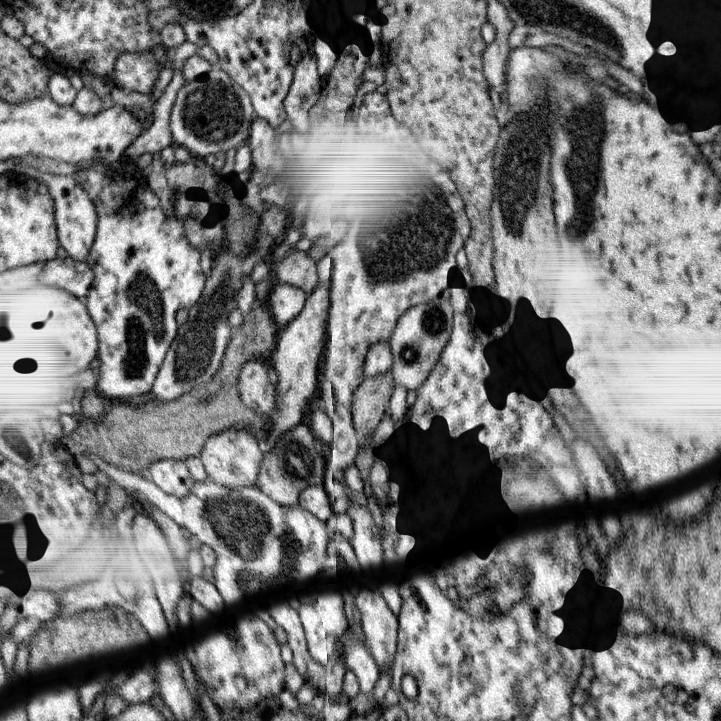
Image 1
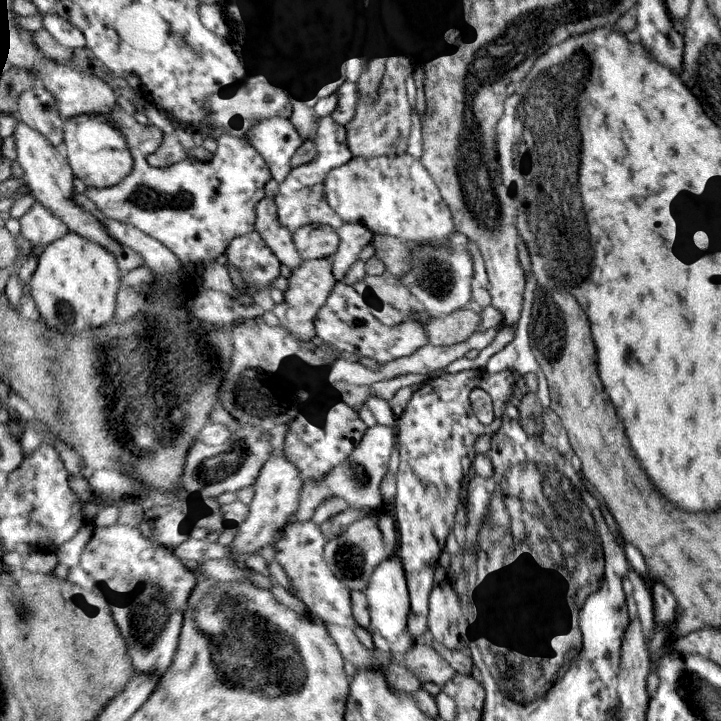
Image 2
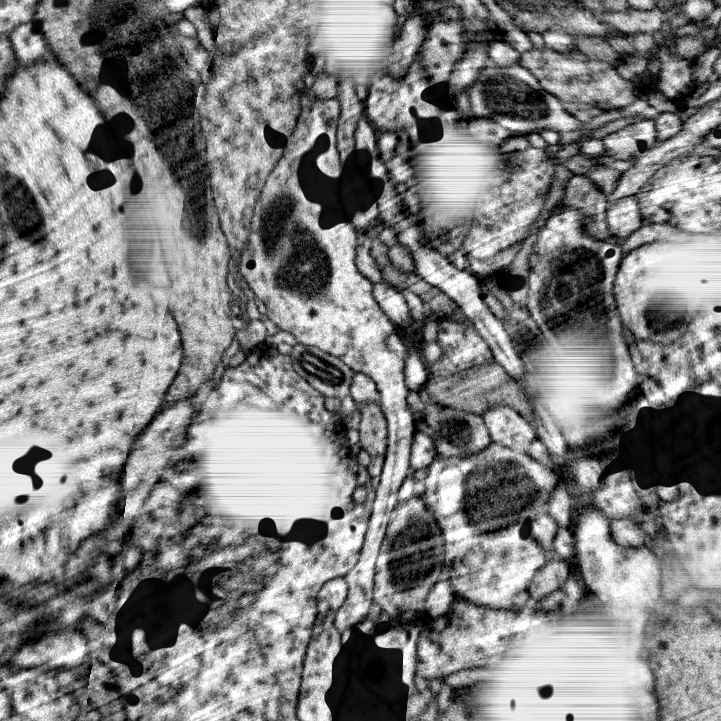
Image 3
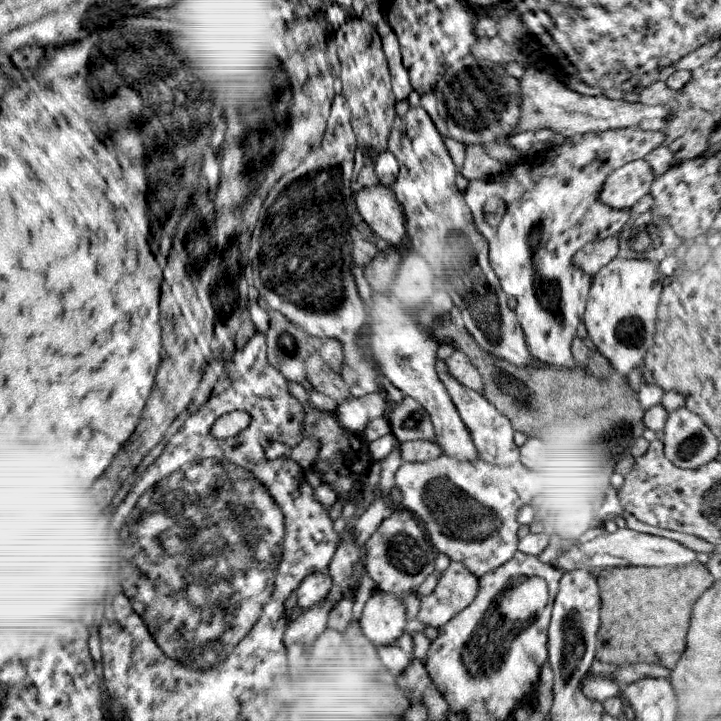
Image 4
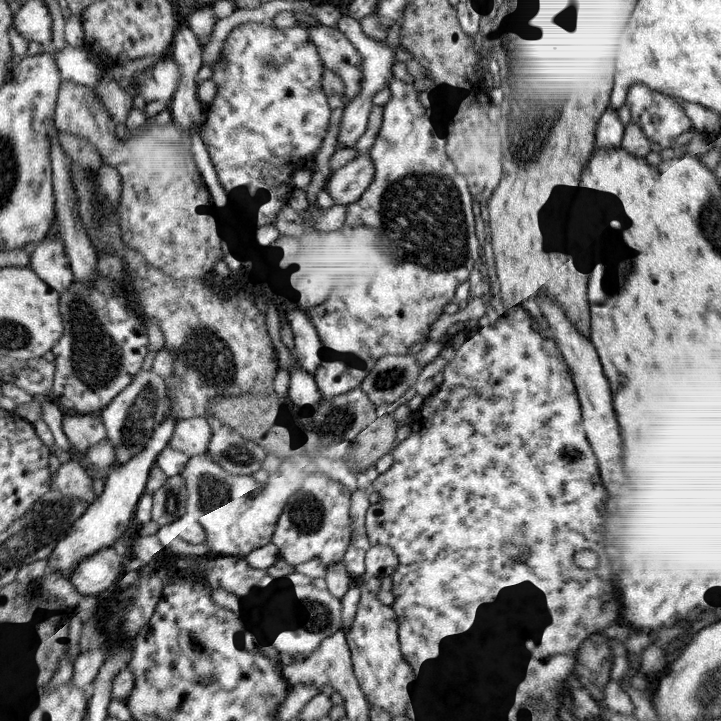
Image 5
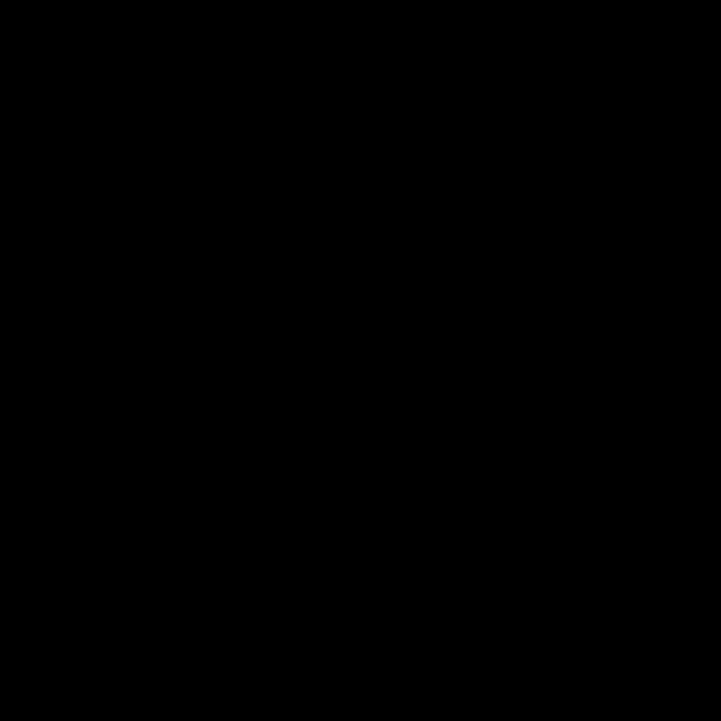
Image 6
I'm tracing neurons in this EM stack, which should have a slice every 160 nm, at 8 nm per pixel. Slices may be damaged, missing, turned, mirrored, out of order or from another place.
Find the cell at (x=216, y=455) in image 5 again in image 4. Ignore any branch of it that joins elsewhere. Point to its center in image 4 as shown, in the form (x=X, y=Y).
(x=407, y=421)

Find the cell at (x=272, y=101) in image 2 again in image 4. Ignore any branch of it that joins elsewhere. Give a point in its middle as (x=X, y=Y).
(x=548, y=106)

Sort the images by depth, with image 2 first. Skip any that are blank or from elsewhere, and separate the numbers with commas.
2, 4, 1, 3, 5

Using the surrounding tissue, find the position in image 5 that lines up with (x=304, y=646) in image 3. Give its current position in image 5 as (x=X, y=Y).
(x=398, y=617)

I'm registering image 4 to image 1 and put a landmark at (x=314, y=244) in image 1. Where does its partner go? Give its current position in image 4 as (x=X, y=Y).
(x=387, y=234)

